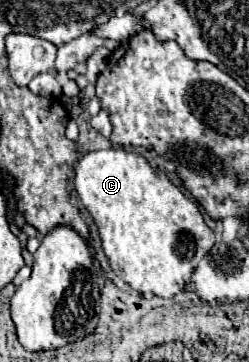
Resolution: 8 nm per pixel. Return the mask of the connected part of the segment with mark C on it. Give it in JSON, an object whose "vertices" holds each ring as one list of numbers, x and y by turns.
{"vertices":[[122,147,86,153,76,165,74,187,82,205,98,225,102,249,112,271,140,293,154,293,156,297,164,299,174,297,186,287,192,271,214,245,214,233,204,223,198,205,190,201,176,185,172,185,162,171,152,169,144,157,128,153]]}

